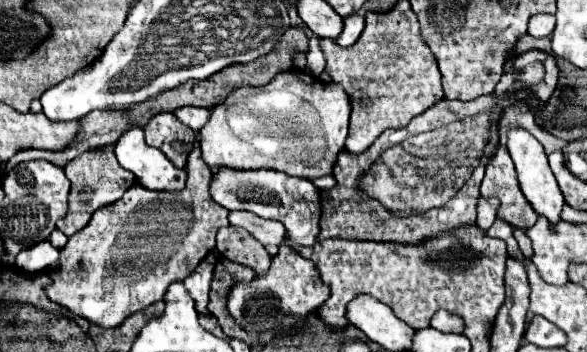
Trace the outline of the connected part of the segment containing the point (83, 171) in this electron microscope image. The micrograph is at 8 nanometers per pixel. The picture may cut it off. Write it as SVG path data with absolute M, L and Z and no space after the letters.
M112 148L84 152L82 156L76 156L70 164L66 164L64 170L66 170L68 180L72 182L72 188L70 188L70 196L68 196L68 214L62 220L58 220L56 228L60 232L64 232L68 238L72 234L76 234L78 230L82 230L90 222L92 214L98 208L108 206L108 204L114 204L136 182L134 180L134 174L132 172L126 172L118 164Z

